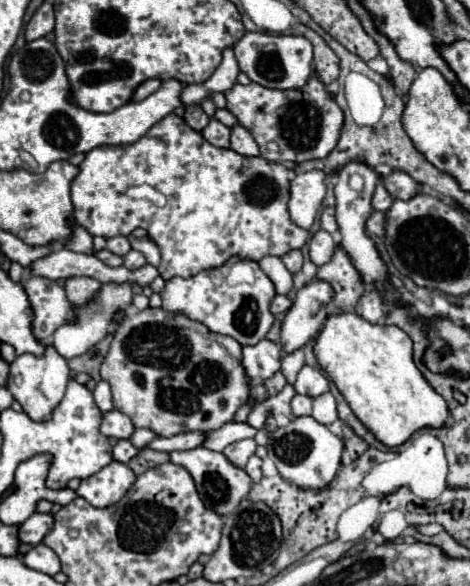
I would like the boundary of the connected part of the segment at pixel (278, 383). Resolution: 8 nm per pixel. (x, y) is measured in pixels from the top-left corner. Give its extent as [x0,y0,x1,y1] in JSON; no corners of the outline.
[264,372,286,396]

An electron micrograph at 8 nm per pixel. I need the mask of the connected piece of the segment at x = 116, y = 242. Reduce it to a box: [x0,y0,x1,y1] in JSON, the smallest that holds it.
[106,236,132,256]

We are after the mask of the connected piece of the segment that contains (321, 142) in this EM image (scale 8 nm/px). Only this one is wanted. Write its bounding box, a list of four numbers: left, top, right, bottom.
[224,76,344,164]

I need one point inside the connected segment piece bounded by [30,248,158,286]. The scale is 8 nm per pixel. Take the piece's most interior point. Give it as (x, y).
(62, 263)

